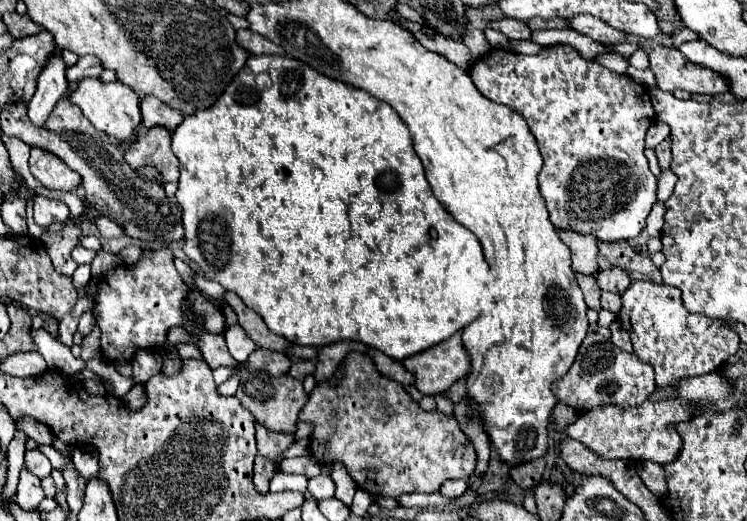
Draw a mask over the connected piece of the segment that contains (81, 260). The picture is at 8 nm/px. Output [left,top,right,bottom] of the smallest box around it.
[73,246,95,264]

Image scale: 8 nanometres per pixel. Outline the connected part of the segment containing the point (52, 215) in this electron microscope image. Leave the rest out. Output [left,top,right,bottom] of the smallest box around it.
[33,196,71,228]

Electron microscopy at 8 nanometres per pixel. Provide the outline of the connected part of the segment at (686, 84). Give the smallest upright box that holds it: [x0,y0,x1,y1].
[641,40,727,94]

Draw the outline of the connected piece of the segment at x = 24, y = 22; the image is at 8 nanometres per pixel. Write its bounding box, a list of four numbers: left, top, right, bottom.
[3,12,43,38]

